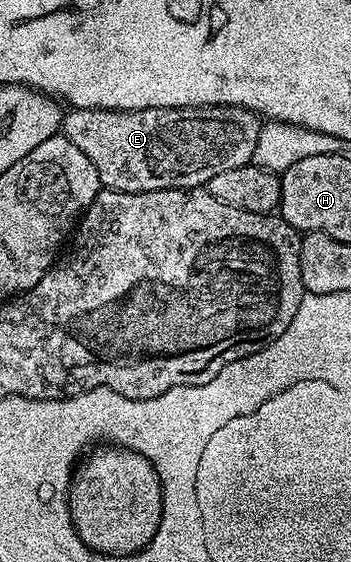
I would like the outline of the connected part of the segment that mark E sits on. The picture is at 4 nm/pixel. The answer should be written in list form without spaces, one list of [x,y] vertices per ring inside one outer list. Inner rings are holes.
[[[231,104],[131,112],[70,108],[63,115],[60,132],[96,166],[103,189],[155,192],[161,188],[200,188],[223,170],[251,163],[262,125],[258,113]]]

